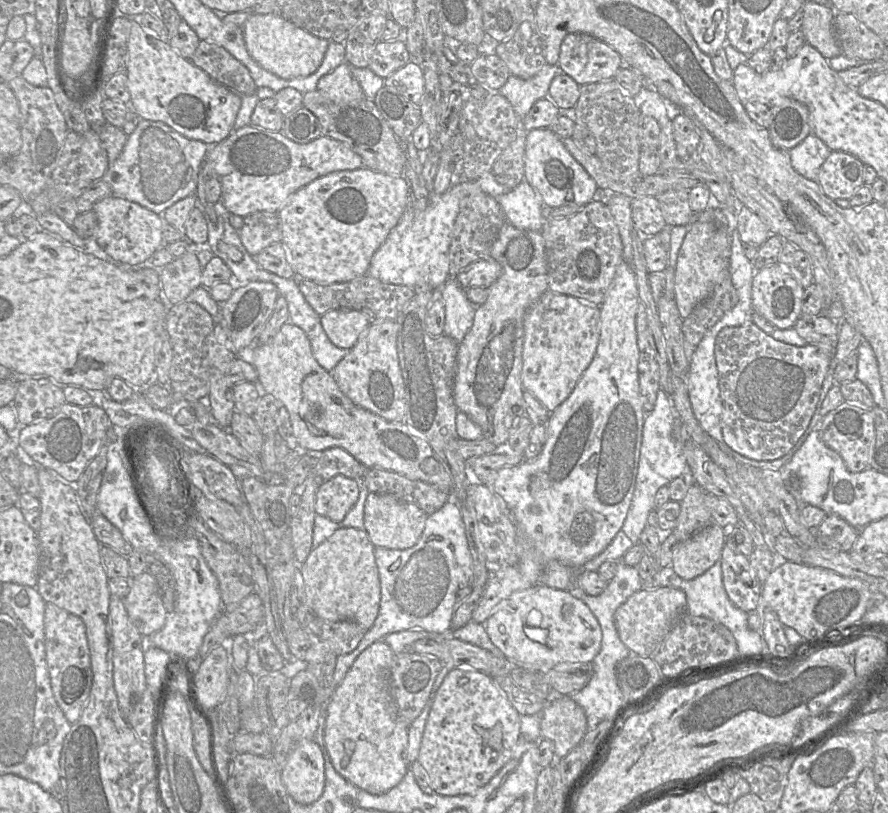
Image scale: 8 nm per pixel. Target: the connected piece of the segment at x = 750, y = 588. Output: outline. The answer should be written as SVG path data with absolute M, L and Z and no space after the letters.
M724 545L720 562L725 591L733 604L744 612L754 611L761 598L762 584L751 570L749 557Z

